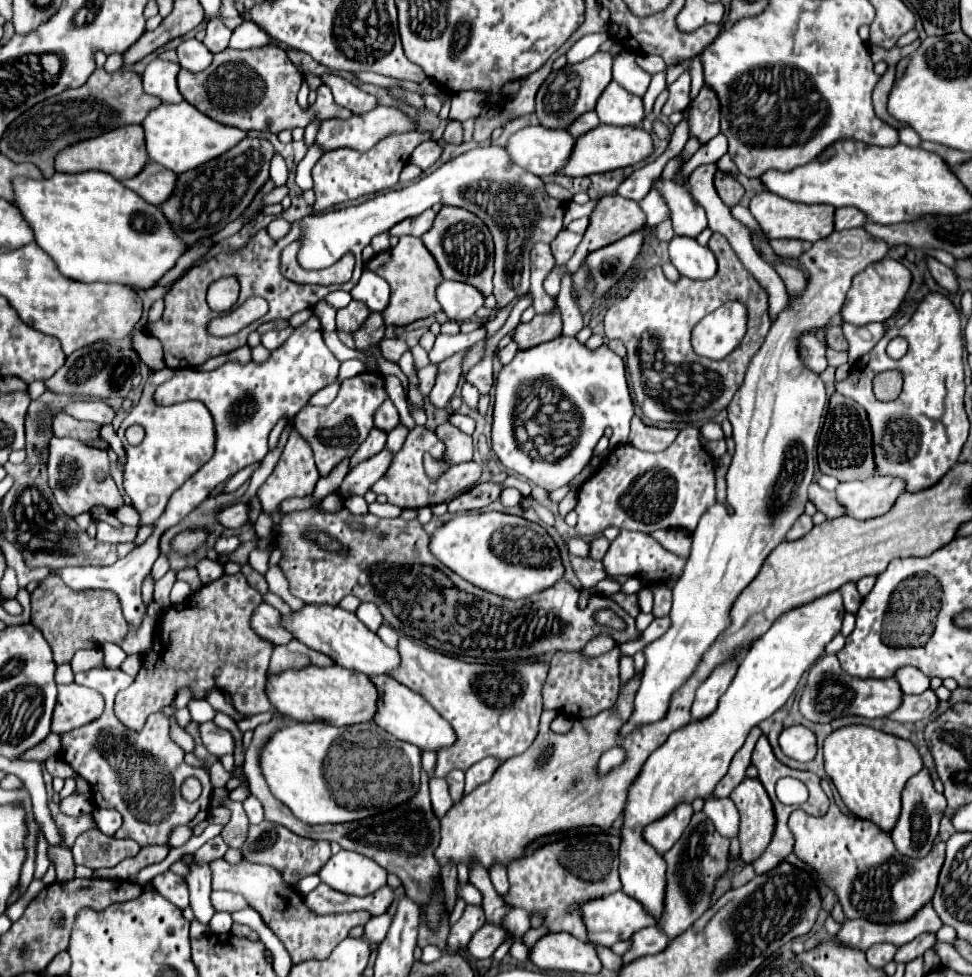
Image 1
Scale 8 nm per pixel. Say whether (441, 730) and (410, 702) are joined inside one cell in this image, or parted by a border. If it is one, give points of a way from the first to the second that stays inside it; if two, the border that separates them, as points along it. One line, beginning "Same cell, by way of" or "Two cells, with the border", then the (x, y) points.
Same cell, by way of (425, 716)

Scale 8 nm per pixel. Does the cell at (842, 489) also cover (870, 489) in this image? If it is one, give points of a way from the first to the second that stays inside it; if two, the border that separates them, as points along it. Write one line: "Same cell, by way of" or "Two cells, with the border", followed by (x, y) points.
Same cell, by way of (856, 488)

